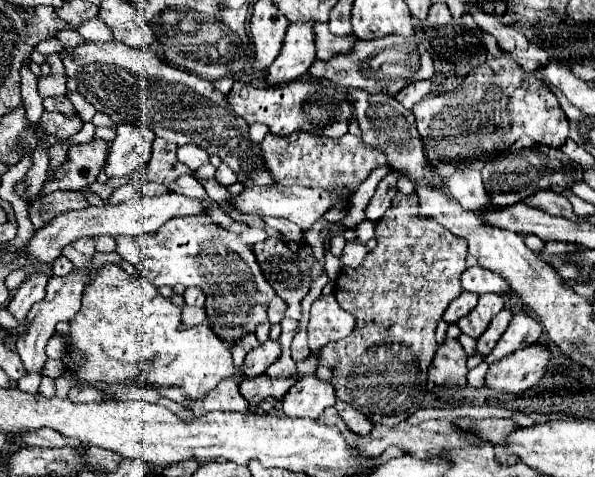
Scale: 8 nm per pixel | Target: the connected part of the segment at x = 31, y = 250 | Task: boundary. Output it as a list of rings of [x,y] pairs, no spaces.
[[[166,193],[160,197],[136,197],[118,205],[102,205],[102,207],[86,207],[80,211],[66,211],[62,215],[56,215],[50,223],[46,223],[42,229],[34,233],[34,237],[24,245],[26,257],[30,261],[40,261],[40,263],[52,263],[56,257],[60,257],[62,249],[68,243],[74,243],[82,237],[98,237],[98,235],[146,235],[158,231],[166,219],[174,219],[176,215],[196,215],[198,211],[206,211],[204,205],[196,199],[176,195],[176,193]]]

